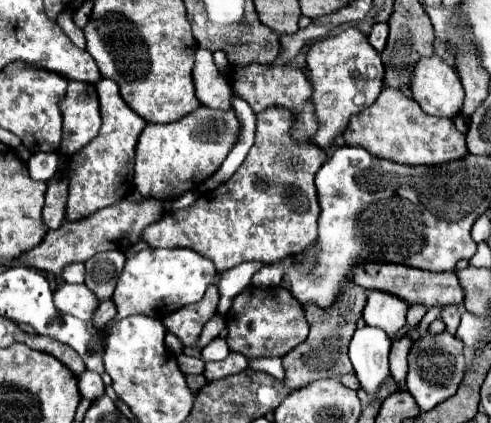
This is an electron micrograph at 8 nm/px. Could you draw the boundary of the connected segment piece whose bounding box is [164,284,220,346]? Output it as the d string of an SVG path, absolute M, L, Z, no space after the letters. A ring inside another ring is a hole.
M216 284L208 286L208 290L206 290L206 294L200 302L184 306L182 310L170 314L164 320L166 330L172 332L174 336L178 336L184 346L194 346L202 328L204 328L204 324L216 314L218 300L220 300L218 286Z

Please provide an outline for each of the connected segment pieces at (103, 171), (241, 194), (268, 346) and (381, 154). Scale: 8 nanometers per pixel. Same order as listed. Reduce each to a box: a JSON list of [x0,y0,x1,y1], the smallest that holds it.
[[66,78,146,222],[142,106,326,272],[226,286,308,360],[344,88,468,166]]

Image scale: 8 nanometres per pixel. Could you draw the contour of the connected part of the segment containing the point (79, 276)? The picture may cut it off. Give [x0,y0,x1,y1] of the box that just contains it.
[62,264,84,282]

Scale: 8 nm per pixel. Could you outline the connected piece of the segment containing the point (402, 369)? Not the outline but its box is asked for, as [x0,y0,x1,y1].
[390,336,412,388]

